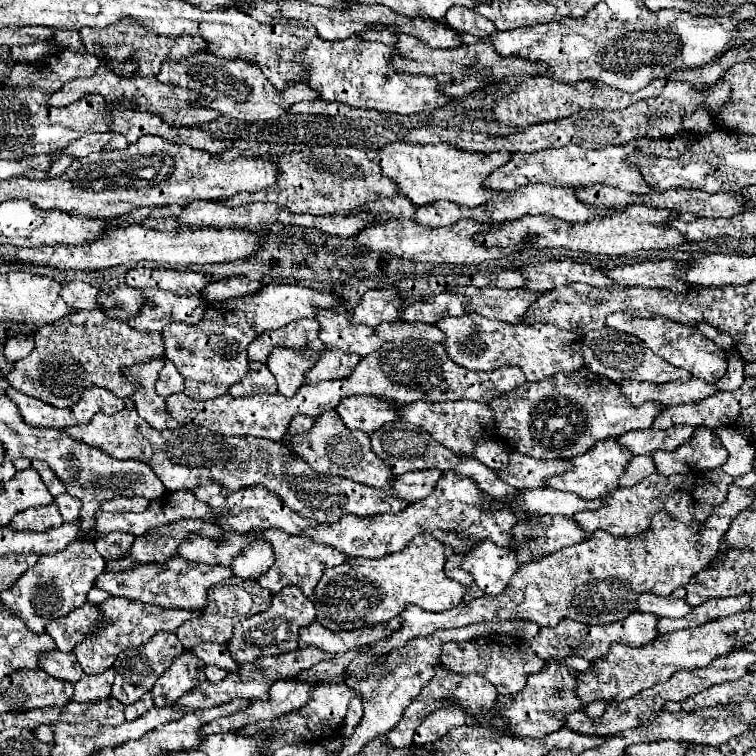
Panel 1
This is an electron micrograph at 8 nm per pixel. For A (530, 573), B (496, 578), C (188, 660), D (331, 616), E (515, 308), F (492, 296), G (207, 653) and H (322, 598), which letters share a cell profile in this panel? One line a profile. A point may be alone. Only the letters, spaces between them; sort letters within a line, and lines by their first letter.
A
B
C
D H
E F
G

